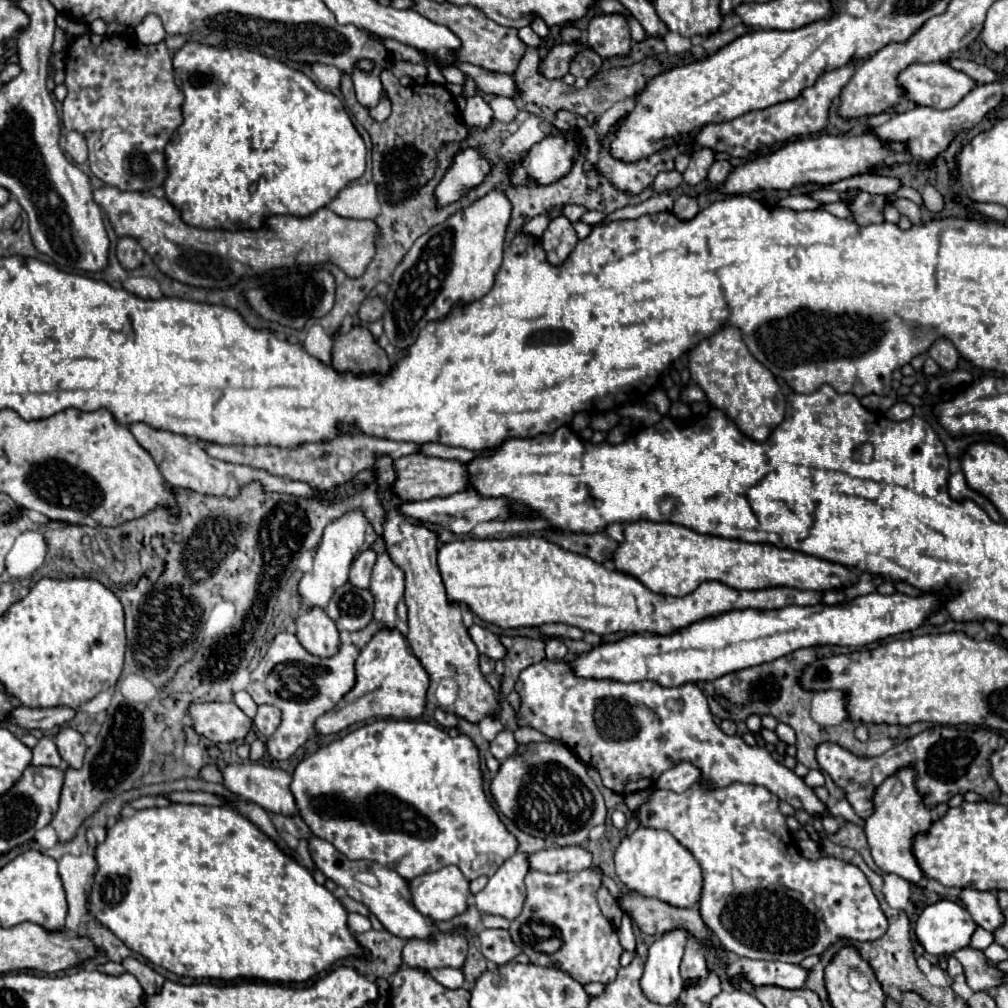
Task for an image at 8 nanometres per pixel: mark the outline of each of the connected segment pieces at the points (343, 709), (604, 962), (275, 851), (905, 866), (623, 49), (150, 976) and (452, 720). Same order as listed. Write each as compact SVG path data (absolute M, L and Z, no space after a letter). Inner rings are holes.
M382 628L376 636L362 648L356 660L356 684L354 688L326 714L316 720L316 730L320 734L336 734L344 728L366 722L370 718L418 718L426 706L426 692L430 686L430 676L424 666L408 650L408 642L398 628Z
M586 868L580 872L528 872L526 874L528 898L522 914L512 922L510 934L518 948L536 966L554 966L580 984L600 982L608 984L620 970L620 954L624 948L618 942L614 926L600 912L596 892L600 888L600 868ZM576 898L576 902L572 900ZM544 938L560 938L560 950L554 954L538 952L536 944Z
M170 804L166 808L144 808L136 810L132 816L118 818L106 828L106 840L96 846L98 870L94 874L92 890L88 894L90 914L114 932L128 948L140 952L152 964L158 964L178 976L188 978L216 978L216 980L236 980L236 978L258 978L266 982L304 982L318 972L332 966L336 960L350 954L362 954L364 950L356 944L348 930L348 912L338 898L332 896L324 886L316 884L312 874L300 866L292 856L284 854L264 832L260 832L250 820L240 816L236 810L226 806L198 806L198 804Z
M900 768L896 774L888 776L874 792L872 798L874 812L866 818L866 838L872 850L872 858L880 870L902 876L908 882L920 882L922 870L912 854L912 840L916 832L924 832L932 824L930 808L920 800L916 792L916 768Z
M620 14L594 16L588 24L586 44L604 60L614 56L628 56L632 48L628 20Z
M128 958L128 960L122 962L122 966L126 968L126 972L130 972L130 974L134 974L138 978L140 986L144 988L144 998L150 998L156 992L160 992L162 984L164 984L164 978L158 972L154 972L148 964L138 962L136 958Z
M440 708L436 710L434 718L436 718L436 722L438 722L440 726L444 726L444 728L456 728L456 724L458 724L458 716L456 716L456 714L448 714L448 712L440 710Z

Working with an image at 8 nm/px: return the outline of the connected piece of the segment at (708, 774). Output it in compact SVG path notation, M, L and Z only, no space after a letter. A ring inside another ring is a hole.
M542 660L542 662L532 664L532 666L528 666L526 670L520 672L520 678L518 678L518 682L516 682L516 692L518 692L518 696L520 696L520 710L516 712L518 724L520 724L520 726L534 728L534 730L546 734L548 738L552 738L552 740L556 740L556 742L568 746L568 748L570 748L570 750L572 750L586 766L594 766L594 768L600 772L602 784L604 784L606 788L610 788L612 792L616 792L616 794L620 794L620 796L628 796L628 794L634 794L634 792L642 792L642 790L652 788L652 784L658 780L658 776L660 776L664 770L668 770L668 768L674 766L676 762L688 760L688 762L696 764L696 766L702 770L702 778L700 778L700 780L706 780L706 782L710 782L712 786L728 786L728 784L732 784L732 782L760 784L760 786L768 788L772 794L776 794L780 800L786 800L786 802L788 802L790 806L794 806L796 810L802 808L802 810L806 810L808 814L822 814L822 812L826 810L826 806L824 806L824 804L816 798L816 794L804 784L804 780L802 780L800 776L796 776L790 768L786 768L786 766L782 766L780 762L776 762L776 760L770 756L770 752L768 752L766 748L762 748L762 746L748 746L738 734L736 734L736 736L724 734L724 732L720 730L720 726L714 722L714 716L712 716L712 712L710 712L710 708L708 708L706 696L704 696L704 694L700 692L700 688L698 688L696 684L692 684L692 682L682 684L682 686L678 686L678 688L664 688L664 686L660 686L660 684L656 684L656 682L650 682L650 680L644 680L644 682L632 682L632 684L612 682L612 680L584 680L584 678L572 676L572 670L568 668L566 662Z

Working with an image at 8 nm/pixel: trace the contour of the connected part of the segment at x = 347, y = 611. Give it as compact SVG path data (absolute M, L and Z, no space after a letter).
M344 584L326 606L326 614L334 620L340 632L358 632L368 626L374 612L374 598L370 590Z

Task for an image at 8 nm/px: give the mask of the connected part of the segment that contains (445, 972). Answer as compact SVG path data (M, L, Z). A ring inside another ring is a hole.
M440 968L440 970L432 970L430 972L432 978L436 982L440 982L446 988L464 988L466 980L464 980L464 972L460 968Z

